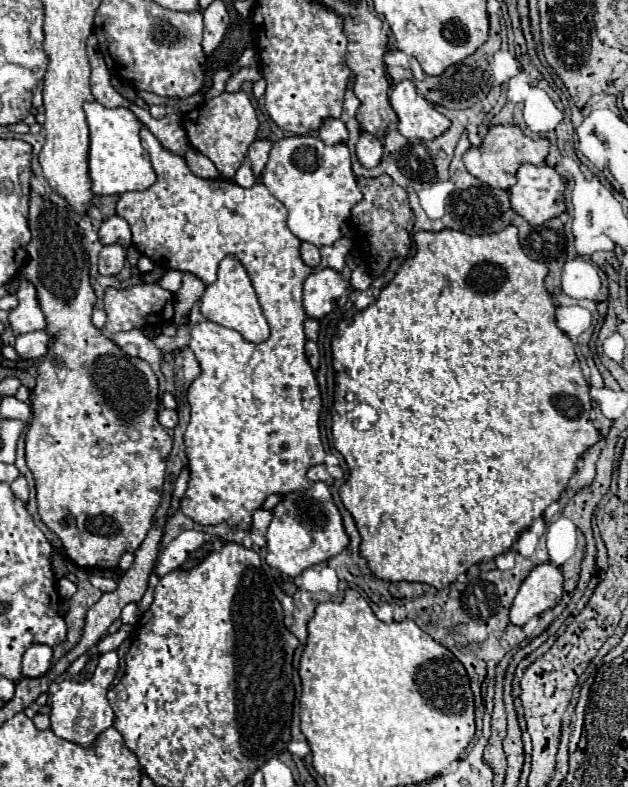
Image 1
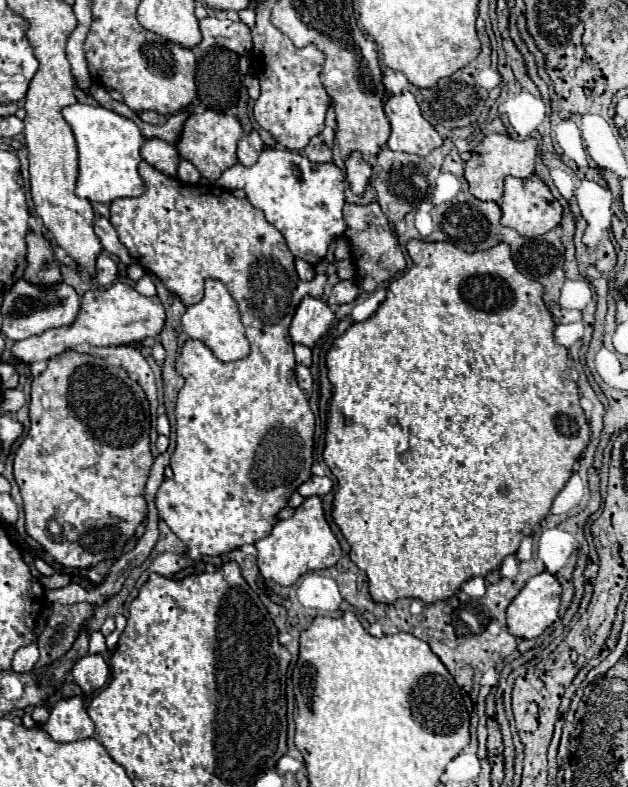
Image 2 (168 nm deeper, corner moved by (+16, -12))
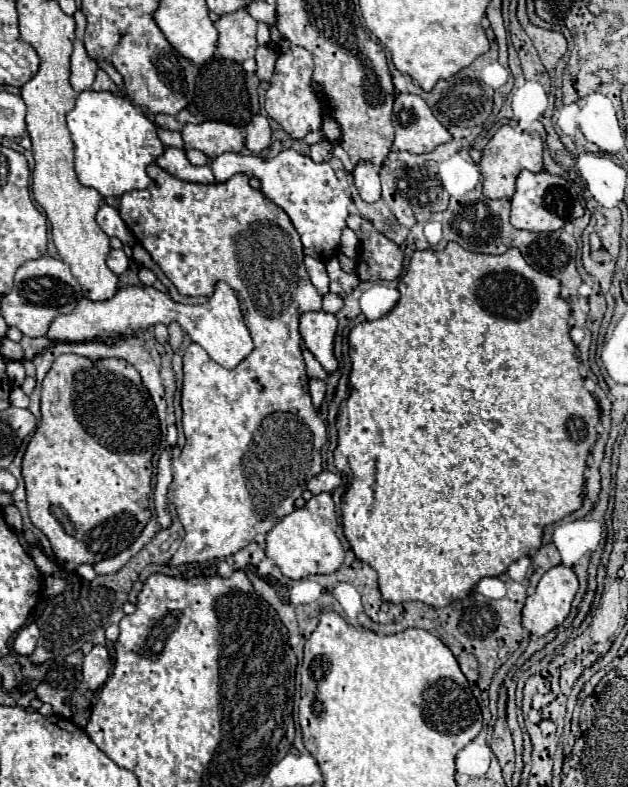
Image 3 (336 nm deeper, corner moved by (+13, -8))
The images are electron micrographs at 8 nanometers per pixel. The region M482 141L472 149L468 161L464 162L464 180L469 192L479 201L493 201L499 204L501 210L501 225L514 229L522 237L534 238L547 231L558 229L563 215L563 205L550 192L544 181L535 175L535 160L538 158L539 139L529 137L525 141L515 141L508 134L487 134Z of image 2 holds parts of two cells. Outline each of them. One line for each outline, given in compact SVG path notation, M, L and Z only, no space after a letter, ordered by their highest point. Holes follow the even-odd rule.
M487 134L472 149L468 161L464 162L464 180L469 192L479 201L500 202L504 182L509 176L527 179L535 174L535 160L538 158L539 139L529 137L525 141L515 141L508 134Z
M535 174L527 179L514 176L507 177L501 200L498 202L501 210L501 225L514 229L522 237L527 238L534 238L547 231L558 229L563 215L563 205L552 195L546 183Z

